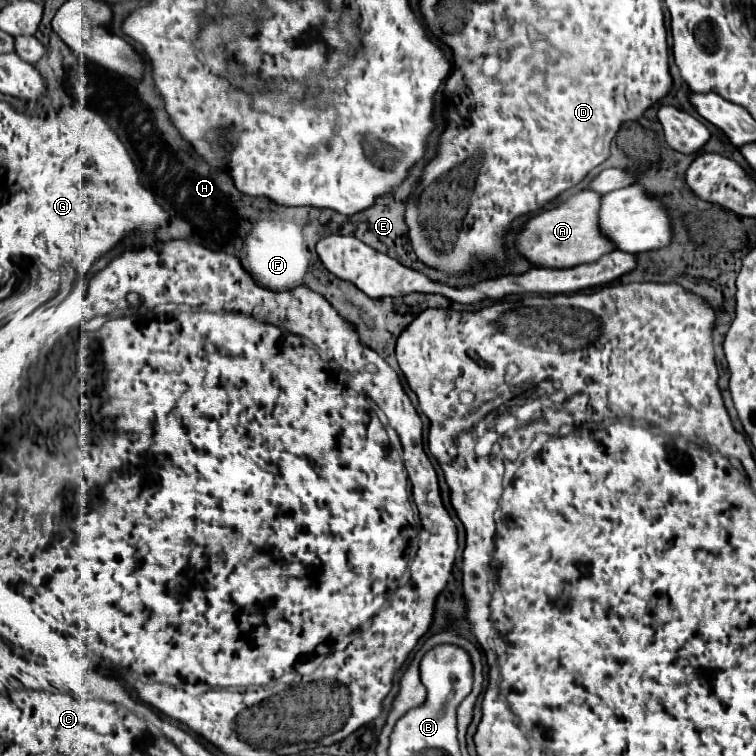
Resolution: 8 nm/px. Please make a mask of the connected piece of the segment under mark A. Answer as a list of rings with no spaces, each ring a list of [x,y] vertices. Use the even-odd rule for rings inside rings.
[[[586,189],[576,193],[568,201],[542,211],[534,219],[530,219],[522,229],[518,237],[518,249],[532,263],[556,269],[568,269],[582,263],[598,261],[602,255],[616,249],[610,239],[604,239],[604,235],[600,235],[600,199],[602,195],[596,195],[596,191]]]

